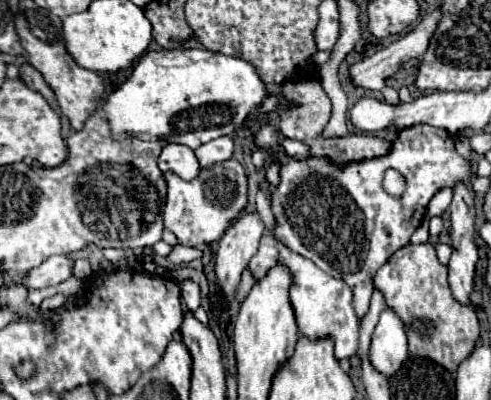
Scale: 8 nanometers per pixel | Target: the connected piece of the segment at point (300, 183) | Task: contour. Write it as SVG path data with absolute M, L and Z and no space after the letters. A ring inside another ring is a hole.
M264 124L254 136L254 144L266 156L276 154L276 162L280 164L280 184L276 186L276 190L272 194L272 212L274 212L276 224L270 230L270 234L278 242L286 244L292 252L310 258L328 276L344 280L352 288L352 294L354 294L352 296L354 312L358 314L358 318L362 318L366 314L366 308L370 306L370 296L374 292L372 280L374 280L374 274L378 272L378 268L398 248L402 248L410 242L412 232L422 224L422 218L424 218L424 212L426 212L430 198L440 188L454 186L458 180L470 178L470 174L472 174L470 164L468 164L468 160L462 160L462 156L458 156L456 148L454 148L456 142L454 142L452 134L448 134L446 130L428 126L428 124L416 124L416 126L400 130L396 140L392 142L392 148L384 156L356 160L356 162L348 162L342 166L332 164L330 158L326 158L326 156L308 156L302 160L292 158L284 152L280 140L282 140L282 134L272 124ZM388 168L396 168L406 176L406 192L400 198L386 194L382 188L382 178L384 178L384 172ZM362 214L364 214L364 236L368 242L366 252L362 250Z

